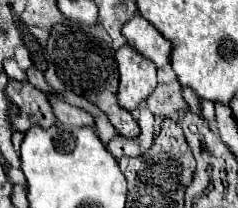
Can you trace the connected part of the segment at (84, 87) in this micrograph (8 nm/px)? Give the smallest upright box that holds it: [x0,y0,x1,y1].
[46,22,140,138]

